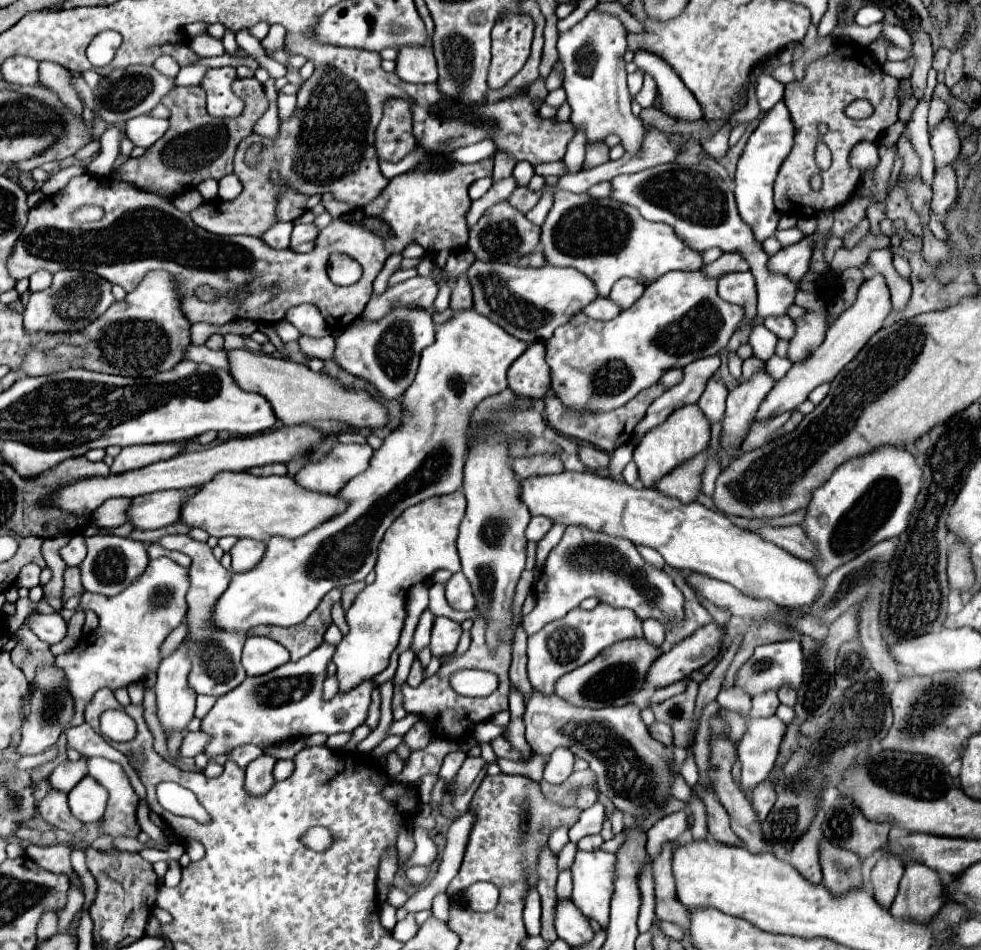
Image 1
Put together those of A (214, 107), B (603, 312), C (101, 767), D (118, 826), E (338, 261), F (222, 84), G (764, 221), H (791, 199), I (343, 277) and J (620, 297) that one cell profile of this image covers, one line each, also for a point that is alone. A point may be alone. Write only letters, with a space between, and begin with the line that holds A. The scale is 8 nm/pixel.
A F
B
C D
E I
G
H
J

